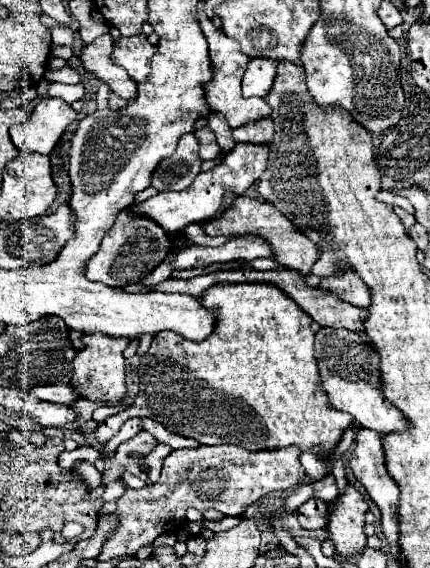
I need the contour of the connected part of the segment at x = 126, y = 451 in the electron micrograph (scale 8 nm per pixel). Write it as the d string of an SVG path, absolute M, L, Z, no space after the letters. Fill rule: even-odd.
M142 430L142 432L140 432L140 434L136 434L134 438L130 438L130 440L122 442L122 444L116 448L114 458L116 458L118 466L122 466L124 470L128 470L128 472L136 474L138 460L140 460L142 456L150 454L150 452L152 452L152 448L154 448L156 444L158 444L158 442L156 442L156 438Z

